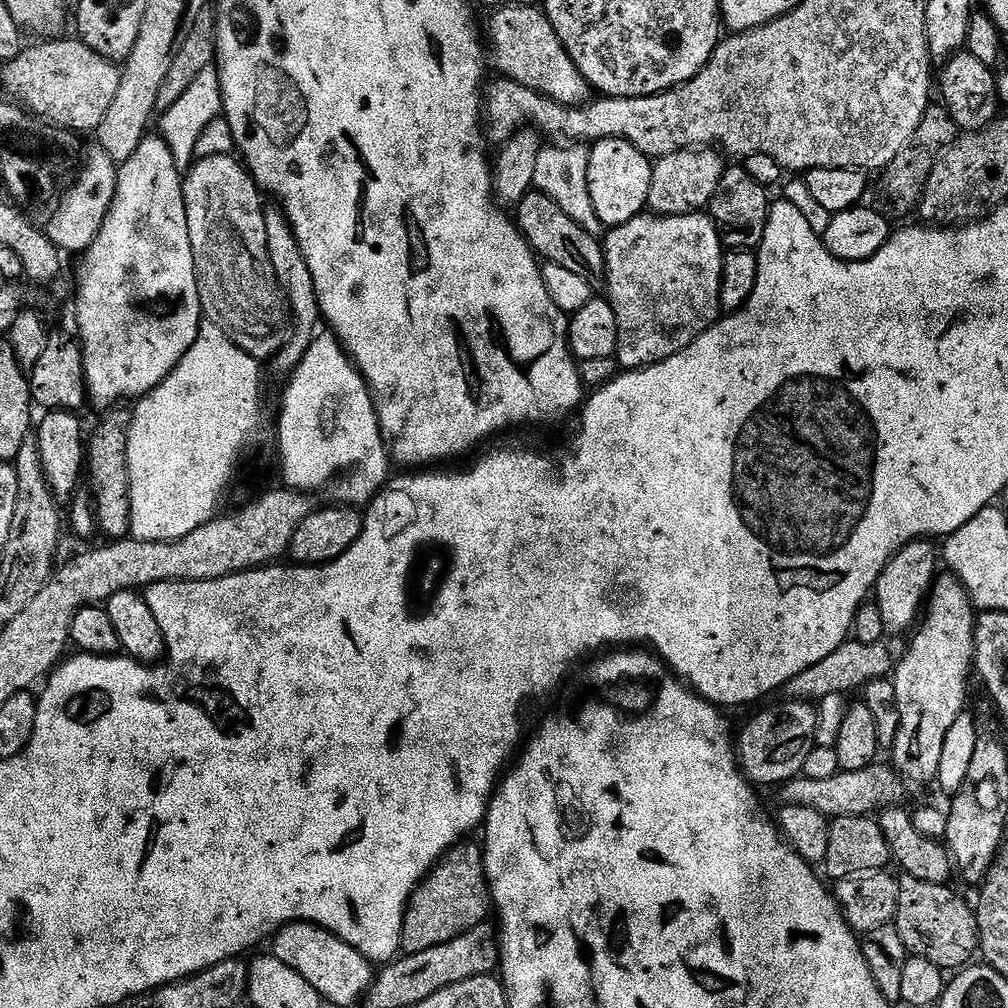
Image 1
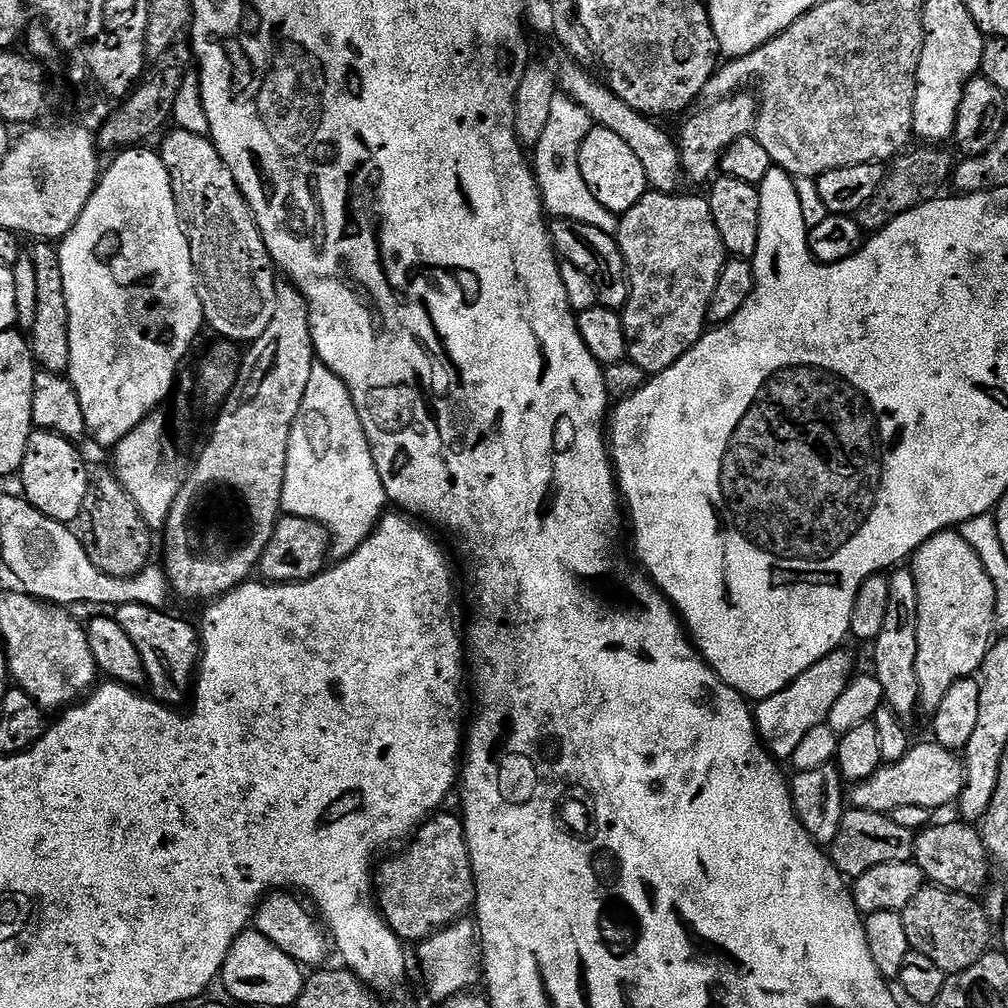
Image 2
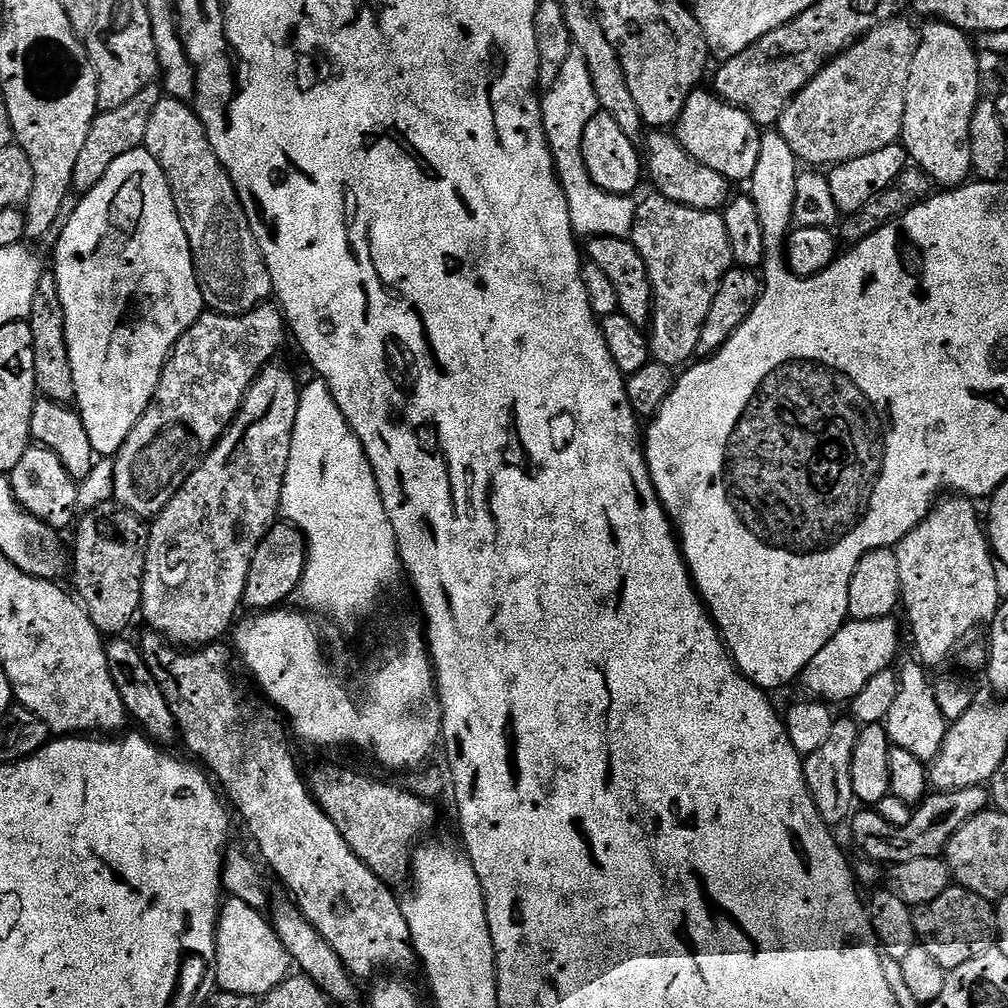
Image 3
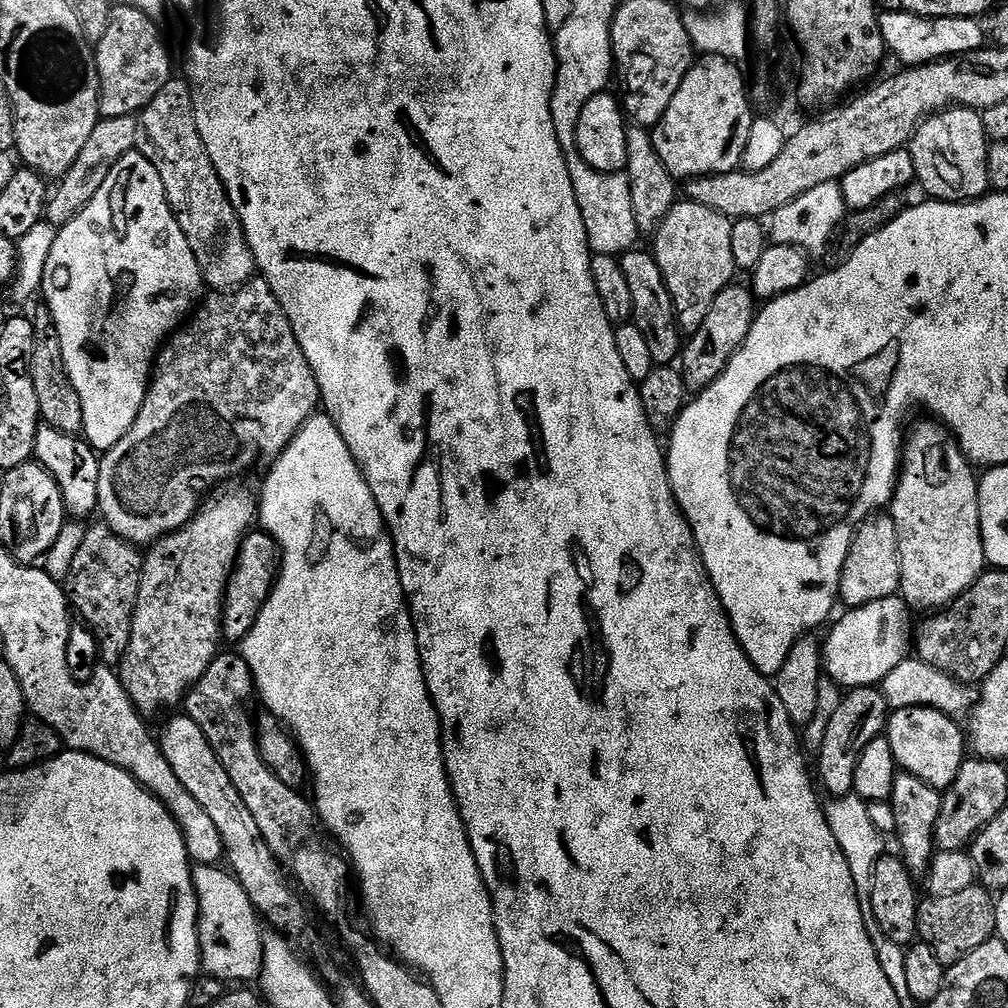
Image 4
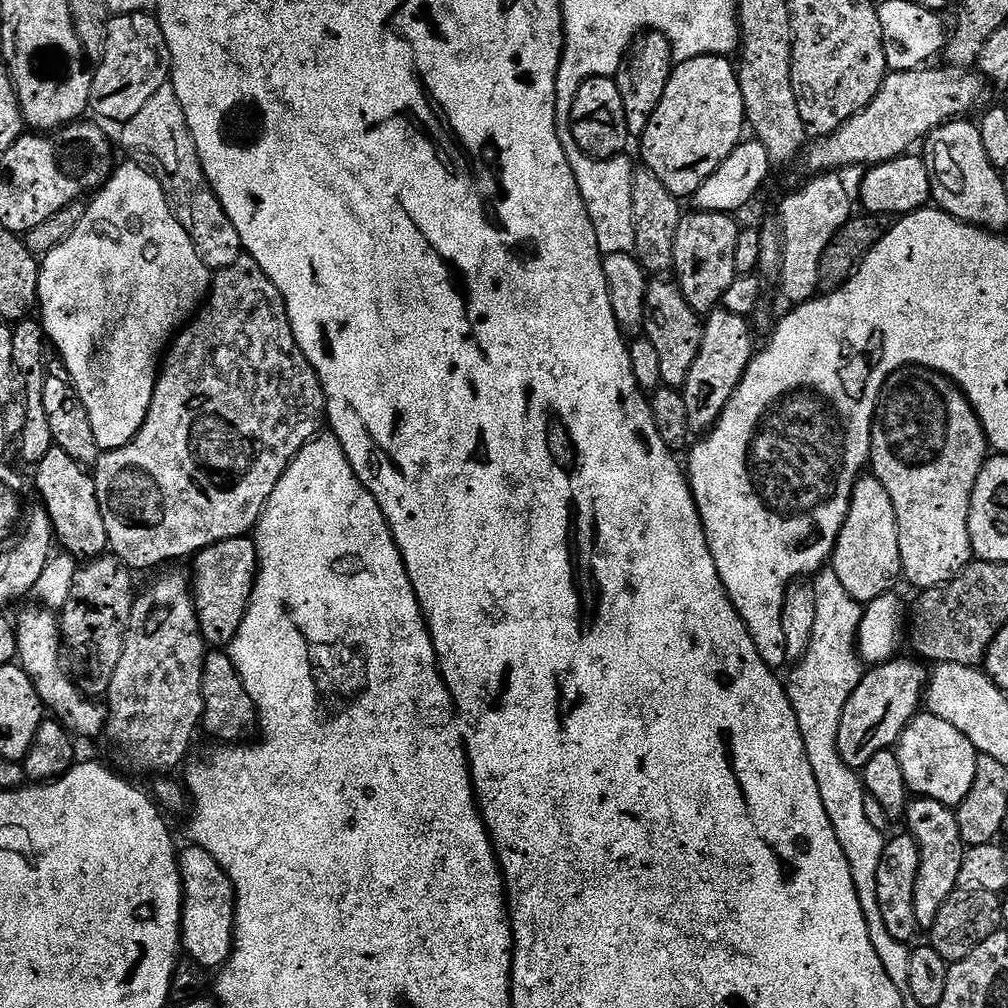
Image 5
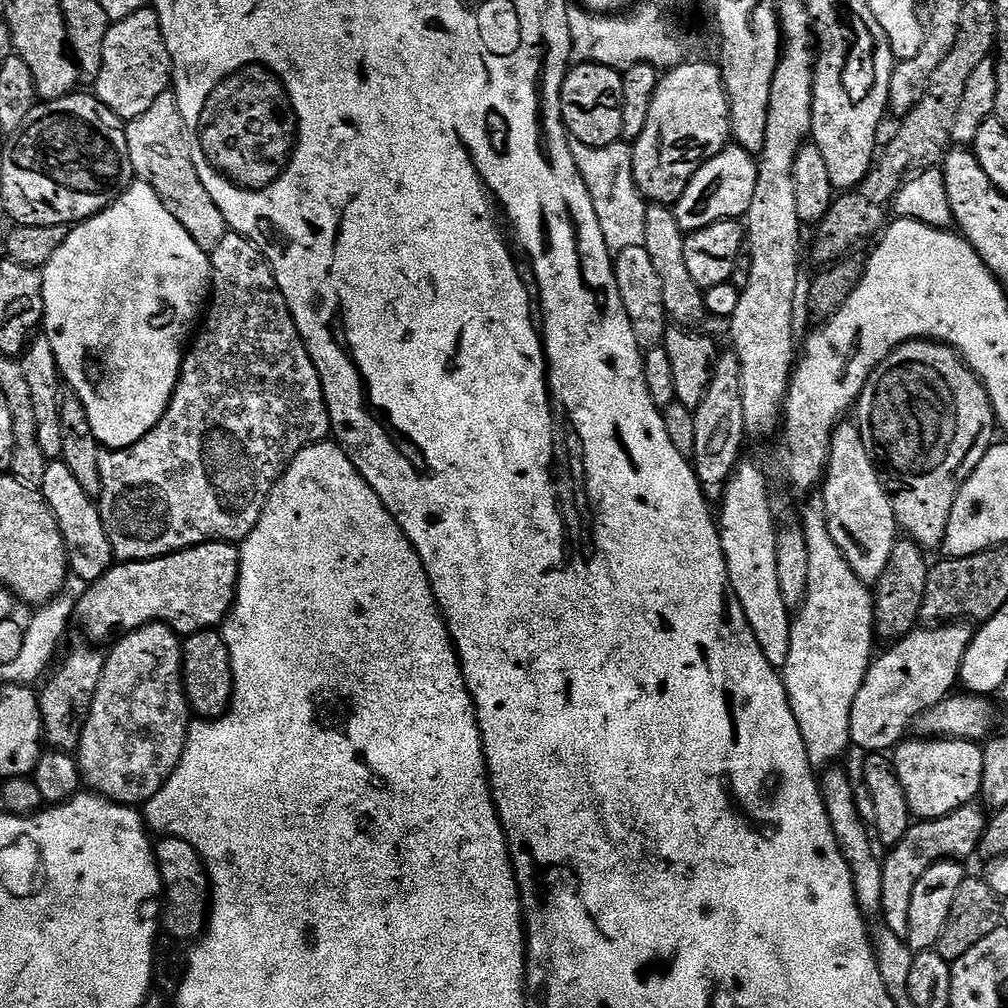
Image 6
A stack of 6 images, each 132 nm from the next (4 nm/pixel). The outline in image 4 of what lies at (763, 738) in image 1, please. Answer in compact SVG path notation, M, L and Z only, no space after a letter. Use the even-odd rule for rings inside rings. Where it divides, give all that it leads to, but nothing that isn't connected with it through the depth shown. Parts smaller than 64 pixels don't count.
M897 594L890 598L878 598L878 602L870 602L866 606L845 611L845 616L833 623L827 629L828 641L825 639L822 644L822 668L827 679L834 684L839 684L841 689L851 690L853 688L870 688L883 685L886 674L894 670L906 658L907 650L910 648L910 637L914 632L914 620L912 624L913 609L908 607L904 597Z

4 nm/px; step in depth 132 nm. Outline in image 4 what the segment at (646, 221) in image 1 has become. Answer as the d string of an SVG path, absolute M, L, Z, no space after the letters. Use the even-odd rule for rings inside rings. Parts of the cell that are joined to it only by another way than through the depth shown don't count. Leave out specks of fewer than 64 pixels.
M684 198L673 206L670 214L666 214L654 233L656 241L650 245L650 251L656 257L658 270L662 270L666 290L670 290L681 333L696 332L698 326L706 322L714 298L718 298L724 287L737 279L738 269L730 247L732 226L733 221L718 214L718 210L710 210L710 206Z

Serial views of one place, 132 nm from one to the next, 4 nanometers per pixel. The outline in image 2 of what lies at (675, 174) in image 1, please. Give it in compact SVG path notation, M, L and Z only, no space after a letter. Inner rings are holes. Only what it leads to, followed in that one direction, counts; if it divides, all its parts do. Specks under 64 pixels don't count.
M741 90L735 96L714 100L705 105L701 112L693 111L687 117L689 120L681 126L680 136L678 132L678 147L684 175L696 184L702 183L703 180L711 181L717 175L722 157L728 151L728 147L738 142L738 138L753 135L756 131L758 100L751 91Z

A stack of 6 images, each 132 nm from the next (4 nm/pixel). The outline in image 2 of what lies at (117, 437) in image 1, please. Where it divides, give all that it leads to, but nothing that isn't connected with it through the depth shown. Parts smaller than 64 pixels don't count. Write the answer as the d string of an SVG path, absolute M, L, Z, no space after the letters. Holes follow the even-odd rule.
M111 471L89 483L86 502L82 502L80 511L78 535L93 566L120 579L143 573L152 556L153 529L140 517L134 498Z

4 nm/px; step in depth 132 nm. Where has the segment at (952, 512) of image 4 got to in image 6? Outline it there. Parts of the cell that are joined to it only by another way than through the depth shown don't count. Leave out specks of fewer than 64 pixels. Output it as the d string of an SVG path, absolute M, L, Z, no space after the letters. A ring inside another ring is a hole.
M909 340L908 343L901 344L899 348L893 350L872 371L866 386L860 392L860 399L854 408L855 412L854 423L862 434L862 442L866 442L866 450L870 454L870 458L888 479L886 487L892 497L892 509L896 515L896 523L902 529L903 535L925 550L931 550L931 548L939 549L944 543L946 522L950 520L950 510L954 506L954 498L958 494L958 490L970 478L970 474L976 469L978 462L982 462L982 458L988 453L988 449L994 443L992 435L998 432L996 415L988 397L988 391L984 389L984 383L968 369L964 359L960 357L959 352L955 348L950 348L948 345L934 340Z

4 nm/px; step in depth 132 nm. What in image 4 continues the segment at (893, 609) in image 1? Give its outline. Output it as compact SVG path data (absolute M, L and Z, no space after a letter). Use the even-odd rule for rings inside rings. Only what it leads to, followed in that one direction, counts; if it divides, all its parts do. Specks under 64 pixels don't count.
M897 708L887 717L886 735L894 750L897 769L922 778L930 786L947 790L958 778L966 759L966 732L953 717L933 708Z

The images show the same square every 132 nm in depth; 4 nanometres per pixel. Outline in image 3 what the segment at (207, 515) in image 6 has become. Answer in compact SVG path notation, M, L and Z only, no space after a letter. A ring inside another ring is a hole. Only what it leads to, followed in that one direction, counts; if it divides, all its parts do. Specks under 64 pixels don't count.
M265 302L260 307L241 316L223 316L211 310L205 311L178 338L174 350L168 355L154 398L142 418L130 430L126 442L114 457L112 469L112 494L115 503L141 518L154 518L168 505L170 498L178 494L180 487L190 478L212 447L220 441L220 435L236 419L244 401L244 395L255 382L264 367L273 363L286 340L286 321L279 307Z

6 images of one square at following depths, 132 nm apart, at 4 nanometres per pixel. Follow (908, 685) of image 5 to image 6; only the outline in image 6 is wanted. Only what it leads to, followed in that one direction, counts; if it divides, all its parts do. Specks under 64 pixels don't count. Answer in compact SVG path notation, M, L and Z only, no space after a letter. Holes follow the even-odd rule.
M940 622L935 626L920 626L901 636L891 645L889 652L884 652L873 659L868 667L866 678L858 690L850 710L850 734L855 747L865 748L865 753L884 752L895 749L900 743L908 723L915 721L927 708L932 708L939 700L945 699L957 687L960 678L962 658L968 644L972 641L974 628L968 622Z

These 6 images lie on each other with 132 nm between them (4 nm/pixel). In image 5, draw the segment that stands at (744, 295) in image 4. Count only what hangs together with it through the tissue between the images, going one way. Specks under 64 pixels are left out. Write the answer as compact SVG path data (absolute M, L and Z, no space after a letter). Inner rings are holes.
M723 306L717 308L714 312L707 313L706 319L703 321L702 346L698 346L698 358L694 358L694 366L690 366L690 375L686 377L682 389L686 398L686 410L693 433L707 434L711 432L720 421L720 416L726 410L730 398L738 390L738 386L742 382L754 355L752 328L748 323L750 323L749 317L732 314L730 310L726 310Z

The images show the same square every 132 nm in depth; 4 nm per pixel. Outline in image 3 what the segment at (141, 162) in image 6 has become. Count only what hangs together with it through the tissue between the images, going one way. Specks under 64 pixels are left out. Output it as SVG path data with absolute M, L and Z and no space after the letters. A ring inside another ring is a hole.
M162 98L158 106L154 106L154 114L150 114L150 123L146 126L142 147L155 158L168 179L174 206L182 222L182 230L186 230L186 238L190 242L194 270L205 305L223 316L241 316L260 307L272 296L270 270L266 270L262 250L254 238L254 230L250 230L250 222L236 193L236 186L228 177L218 154L214 154L195 107L183 100Z

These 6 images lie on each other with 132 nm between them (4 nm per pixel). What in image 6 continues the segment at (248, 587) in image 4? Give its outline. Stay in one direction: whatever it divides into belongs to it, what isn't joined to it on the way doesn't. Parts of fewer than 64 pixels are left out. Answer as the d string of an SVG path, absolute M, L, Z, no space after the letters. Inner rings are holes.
M214 540L193 548L183 548L181 552L172 552L168 556L159 556L157 560L113 563L110 571L102 574L102 578L91 581L81 591L80 599L76 602L75 615L78 617L78 624L80 620L81 626L88 631L87 639L92 642L108 639L111 641L123 636L125 632L133 632L157 622L167 624L177 636L187 638L196 632L207 632L223 625L228 613L232 611L239 581L239 547L232 542Z

